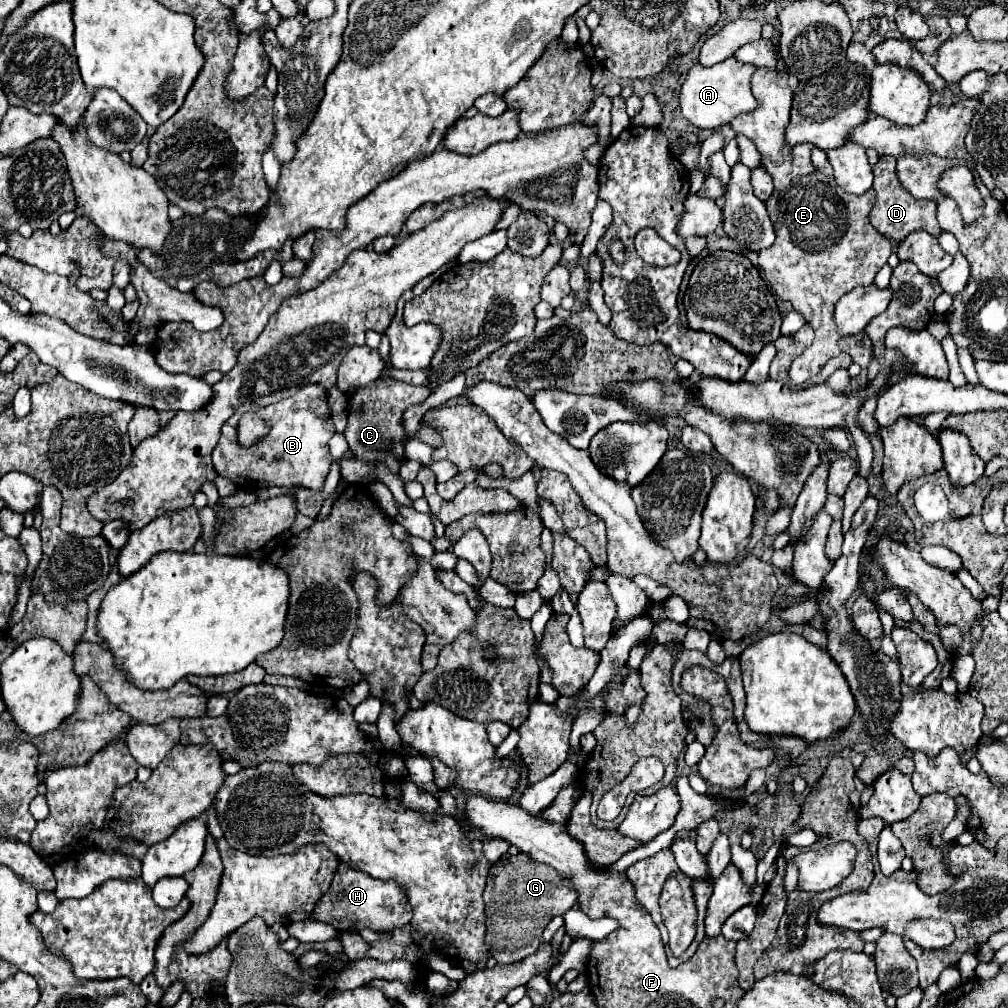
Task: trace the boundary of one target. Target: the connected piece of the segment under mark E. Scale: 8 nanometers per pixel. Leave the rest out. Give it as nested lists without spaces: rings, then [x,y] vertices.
[[[756,68],[752,74],[752,94],[758,100],[758,108],[736,116],[730,126],[736,134],[750,138],[762,154],[762,166],[774,180],[774,194],[766,200],[766,210],[772,218],[776,240],[770,248],[758,252],[758,265],[767,285],[782,298],[792,302],[806,322],[814,328],[816,338],[790,366],[788,378],[792,384],[802,386],[814,378],[822,366],[846,352],[864,370],[872,362],[872,342],[866,334],[854,334],[842,338],[836,332],[832,318],[834,304],[854,290],[856,286],[870,286],[876,272],[886,264],[892,254],[892,244],[868,222],[868,214],[874,206],[874,190],[862,196],[844,192],[832,178],[816,172],[810,162],[812,144],[798,144],[794,148],[784,144],[784,128],[790,120],[792,90],[788,86],[786,70]]]

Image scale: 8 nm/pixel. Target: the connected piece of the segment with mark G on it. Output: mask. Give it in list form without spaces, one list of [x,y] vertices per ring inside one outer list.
[[[519,853],[510,858],[504,858],[496,864],[492,864],[486,880],[484,890],[484,904],[486,904],[486,936],[484,944],[490,948],[490,956],[496,958],[498,966],[510,966],[512,962],[524,960],[528,954],[534,954],[542,942],[542,930],[546,928],[548,920],[552,916],[562,916],[566,910],[576,906],[576,894],[566,888],[564,882],[560,882],[556,870],[549,866],[532,862],[526,856]]]

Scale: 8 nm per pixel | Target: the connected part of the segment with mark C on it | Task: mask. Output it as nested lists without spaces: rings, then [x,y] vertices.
[[[378,378],[376,382],[372,382],[372,386],[364,386],[358,388],[350,398],[348,398],[348,424],[344,430],[344,438],[350,446],[350,452],[354,458],[364,460],[364,462],[372,462],[372,464],[386,464],[388,470],[392,474],[398,474],[400,466],[406,462],[406,444],[416,438],[420,442],[430,444],[432,448],[440,448],[444,444],[444,440],[440,438],[440,430],[436,430],[434,426],[428,426],[428,422],[420,420],[420,426],[414,434],[410,434],[404,428],[404,410],[408,406],[416,406],[420,402],[424,402],[430,396],[428,386],[410,386],[404,382],[398,382],[394,378]]]

